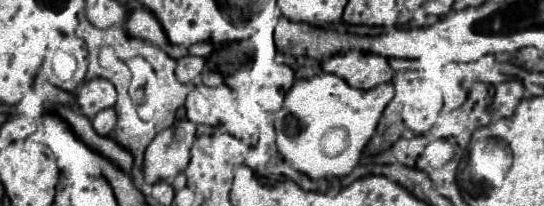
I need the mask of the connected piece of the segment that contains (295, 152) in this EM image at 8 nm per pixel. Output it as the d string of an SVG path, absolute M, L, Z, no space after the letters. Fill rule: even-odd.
M331 73L295 81L285 95L283 107L277 111L277 149L287 163L305 173L309 179L345 177L359 163L361 153L373 137L379 117L393 95L393 83L361 91Z

